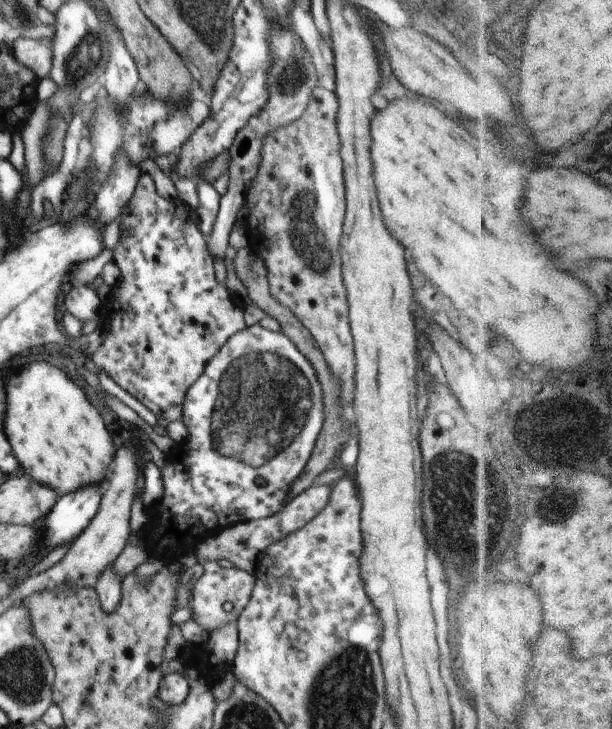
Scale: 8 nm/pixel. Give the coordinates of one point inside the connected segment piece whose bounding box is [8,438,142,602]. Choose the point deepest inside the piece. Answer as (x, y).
(97, 548)

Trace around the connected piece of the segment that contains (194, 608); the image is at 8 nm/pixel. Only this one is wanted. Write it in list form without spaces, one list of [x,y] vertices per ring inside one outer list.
[[[204,561],[199,564],[203,566],[205,571],[192,588],[188,606],[191,610],[191,618],[194,619],[194,622],[198,622],[210,636],[212,631],[237,622],[250,600],[255,577],[252,573],[236,567],[225,569],[217,562]]]

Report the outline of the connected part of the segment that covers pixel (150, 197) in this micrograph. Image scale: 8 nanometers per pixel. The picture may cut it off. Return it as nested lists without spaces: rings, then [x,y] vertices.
[[[141,173],[134,194],[124,208],[119,220],[121,226],[121,238],[114,247],[113,261],[120,269],[120,277],[112,287],[108,301],[103,303],[103,313],[108,327],[104,334],[104,341],[98,350],[91,356],[93,369],[104,371],[118,386],[128,391],[137,398],[145,407],[148,407],[156,416],[166,418],[169,422],[181,420],[183,412],[183,400],[191,384],[204,372],[206,363],[222,348],[222,345],[238,331],[246,328],[244,323],[244,310],[232,300],[232,292],[226,286],[221,285],[215,277],[214,260],[207,249],[207,241],[198,226],[198,218],[194,209],[182,204],[179,200],[167,201],[157,197],[154,181],[149,173]]]

